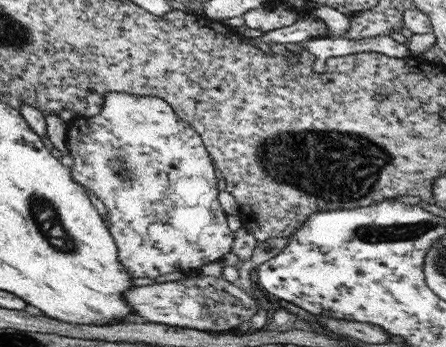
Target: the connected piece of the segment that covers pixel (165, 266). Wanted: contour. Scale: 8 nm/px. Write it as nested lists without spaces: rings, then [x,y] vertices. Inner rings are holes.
[[[110,92],[106,95],[102,111],[98,115],[93,115],[92,117],[78,115],[67,122],[66,137],[67,151],[74,161],[74,165],[71,167],[72,178],[74,178],[74,182],[84,188],[84,191],[90,190],[94,192],[94,195],[98,196],[98,199],[102,200],[102,203],[106,206],[106,212],[110,214],[110,217],[105,220],[106,227],[110,230],[110,235],[116,242],[119,261],[125,265],[134,278],[147,277],[154,279],[177,271],[187,273],[190,270],[200,269],[210,262],[218,262],[223,255],[232,252],[235,233],[230,230],[228,222],[226,222],[227,214],[222,210],[220,202],[218,202],[219,190],[218,179],[216,179],[214,173],[215,164],[200,135],[190,125],[179,119],[166,100],[122,92]]]

